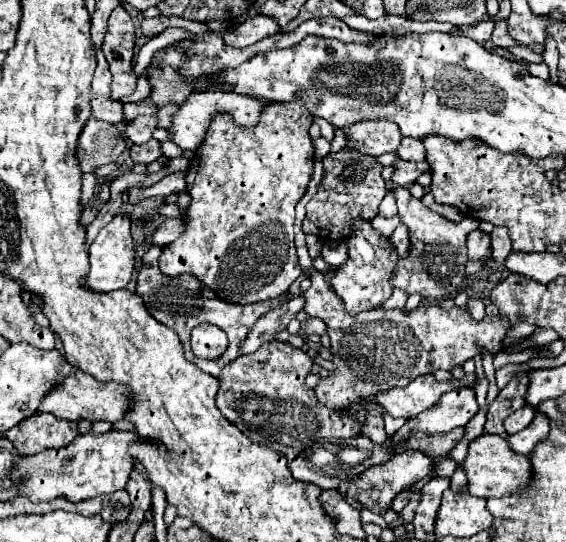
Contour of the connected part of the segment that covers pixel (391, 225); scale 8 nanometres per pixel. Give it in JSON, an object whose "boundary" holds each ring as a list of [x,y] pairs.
{"boundary":[[[378,215],[378,217],[374,217],[370,223],[372,223],[372,229],[374,229],[374,231],[378,231],[378,233],[380,233],[380,235],[384,235],[384,237],[390,237],[390,235],[392,235],[392,231],[400,225],[400,219],[398,219],[396,215],[394,215],[394,217],[390,217],[390,219],[386,219],[386,217],[380,217],[380,215]]]}

